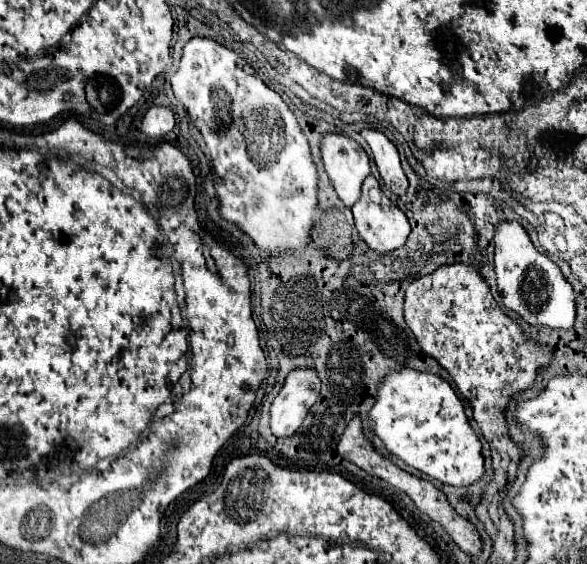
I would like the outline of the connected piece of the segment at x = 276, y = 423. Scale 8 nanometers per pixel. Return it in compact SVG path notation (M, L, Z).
M309 366L295 368L271 404L271 432L275 436L295 434L309 408L317 402L319 390L321 380L317 370Z

